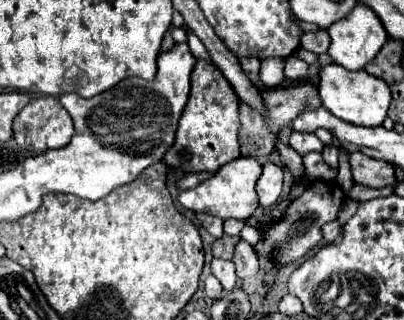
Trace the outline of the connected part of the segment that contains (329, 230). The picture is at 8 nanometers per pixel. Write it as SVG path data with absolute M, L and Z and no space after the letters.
M333 220L333 222L329 222L329 224L323 224L323 226L321 226L321 234L323 234L323 238L321 238L321 246L331 244L331 242L337 238L339 228L341 228L341 226L337 224L337 220Z

